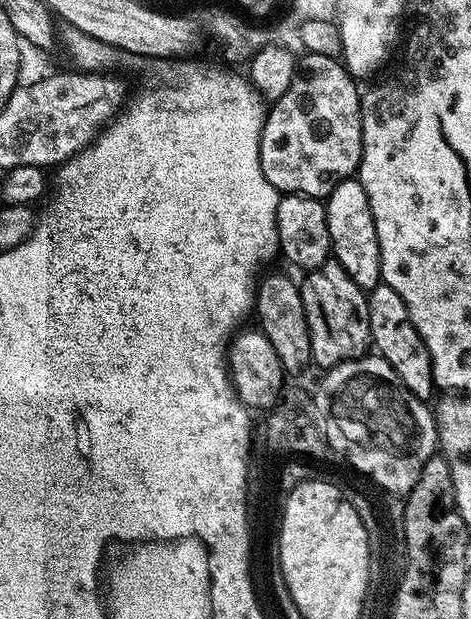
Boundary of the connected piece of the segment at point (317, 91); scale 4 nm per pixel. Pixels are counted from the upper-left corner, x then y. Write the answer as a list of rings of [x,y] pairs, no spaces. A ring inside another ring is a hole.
[[[308,53],[297,59],[297,72],[291,85],[268,108],[261,130],[261,168],[263,177],[279,193],[309,195],[324,200],[344,179],[356,176],[361,163],[361,97],[358,80],[350,75],[341,59],[319,57]]]

